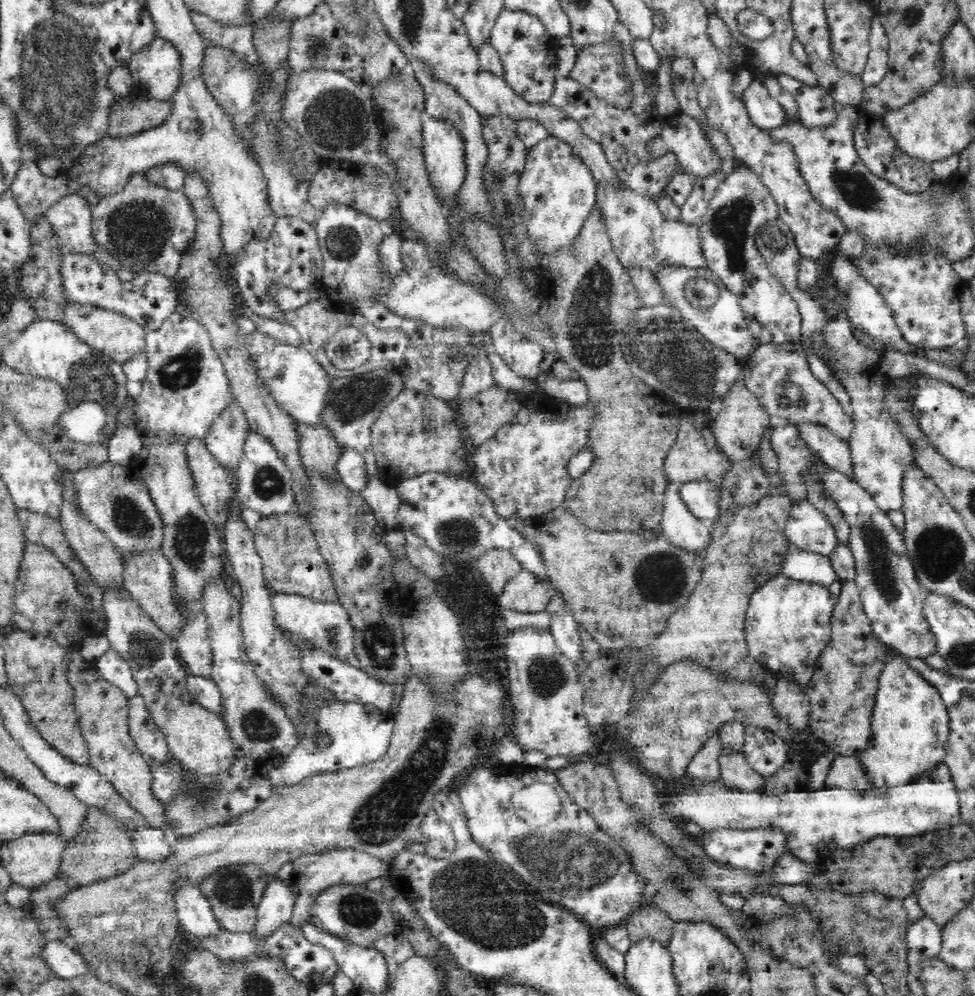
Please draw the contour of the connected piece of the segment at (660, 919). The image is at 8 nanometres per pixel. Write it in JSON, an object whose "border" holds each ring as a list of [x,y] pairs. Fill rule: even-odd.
{"border":[[[650,901],[645,902],[624,922],[631,944],[636,944],[644,938],[651,938],[651,940],[661,942],[662,946],[666,947],[669,946],[676,924]]]}

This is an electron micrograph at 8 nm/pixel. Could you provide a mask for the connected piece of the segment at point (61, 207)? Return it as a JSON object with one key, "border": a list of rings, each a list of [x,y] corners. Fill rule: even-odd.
{"border":[[[65,194],[52,203],[44,215],[58,237],[57,243],[64,255],[70,252],[87,254],[102,264],[110,265],[115,272],[120,270],[121,262],[110,256],[105,246],[94,242],[92,209],[82,195]]]}

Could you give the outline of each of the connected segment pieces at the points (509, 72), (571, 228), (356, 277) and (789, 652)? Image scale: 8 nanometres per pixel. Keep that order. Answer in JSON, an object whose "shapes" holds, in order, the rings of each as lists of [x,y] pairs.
{"shapes":[[[[504,7],[492,28],[490,44],[497,50],[503,64],[503,79],[526,102],[544,103],[552,96],[558,70],[556,41],[547,34],[542,22],[523,10]]],[[[552,136],[528,149],[518,191],[524,203],[526,233],[546,258],[571,245],[582,230],[586,217],[597,204],[597,182],[594,175],[583,160],[574,154],[568,143]]],[[[330,202],[320,218],[314,222],[316,236],[323,258],[323,288],[333,302],[344,302],[353,309],[353,315],[364,315],[380,329],[400,329],[409,336],[416,332],[418,320],[392,313],[386,307],[386,296],[394,286],[394,279],[384,273],[380,265],[380,245],[384,234],[379,222],[368,213],[351,206]]],[[[782,573],[764,582],[750,597],[746,612],[745,640],[749,653],[777,678],[794,681],[802,689],[806,688],[814,674],[817,658],[831,642],[831,618],[836,601],[837,597],[830,594],[829,587],[814,582],[796,581]]]]}

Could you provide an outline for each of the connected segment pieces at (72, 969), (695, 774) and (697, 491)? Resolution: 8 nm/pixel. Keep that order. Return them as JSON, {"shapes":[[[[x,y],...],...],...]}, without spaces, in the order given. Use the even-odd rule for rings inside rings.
{"shapes":[[[[47,941],[42,957],[46,965],[60,979],[72,979],[88,973],[88,961],[68,941]]],[[[719,733],[713,734],[687,766],[685,781],[687,778],[692,778],[698,786],[704,783],[717,782],[721,778],[719,767],[721,750],[720,735]]],[[[704,480],[685,482],[681,484],[680,495],[694,517],[710,523],[719,516],[721,497],[716,484]]]]}

